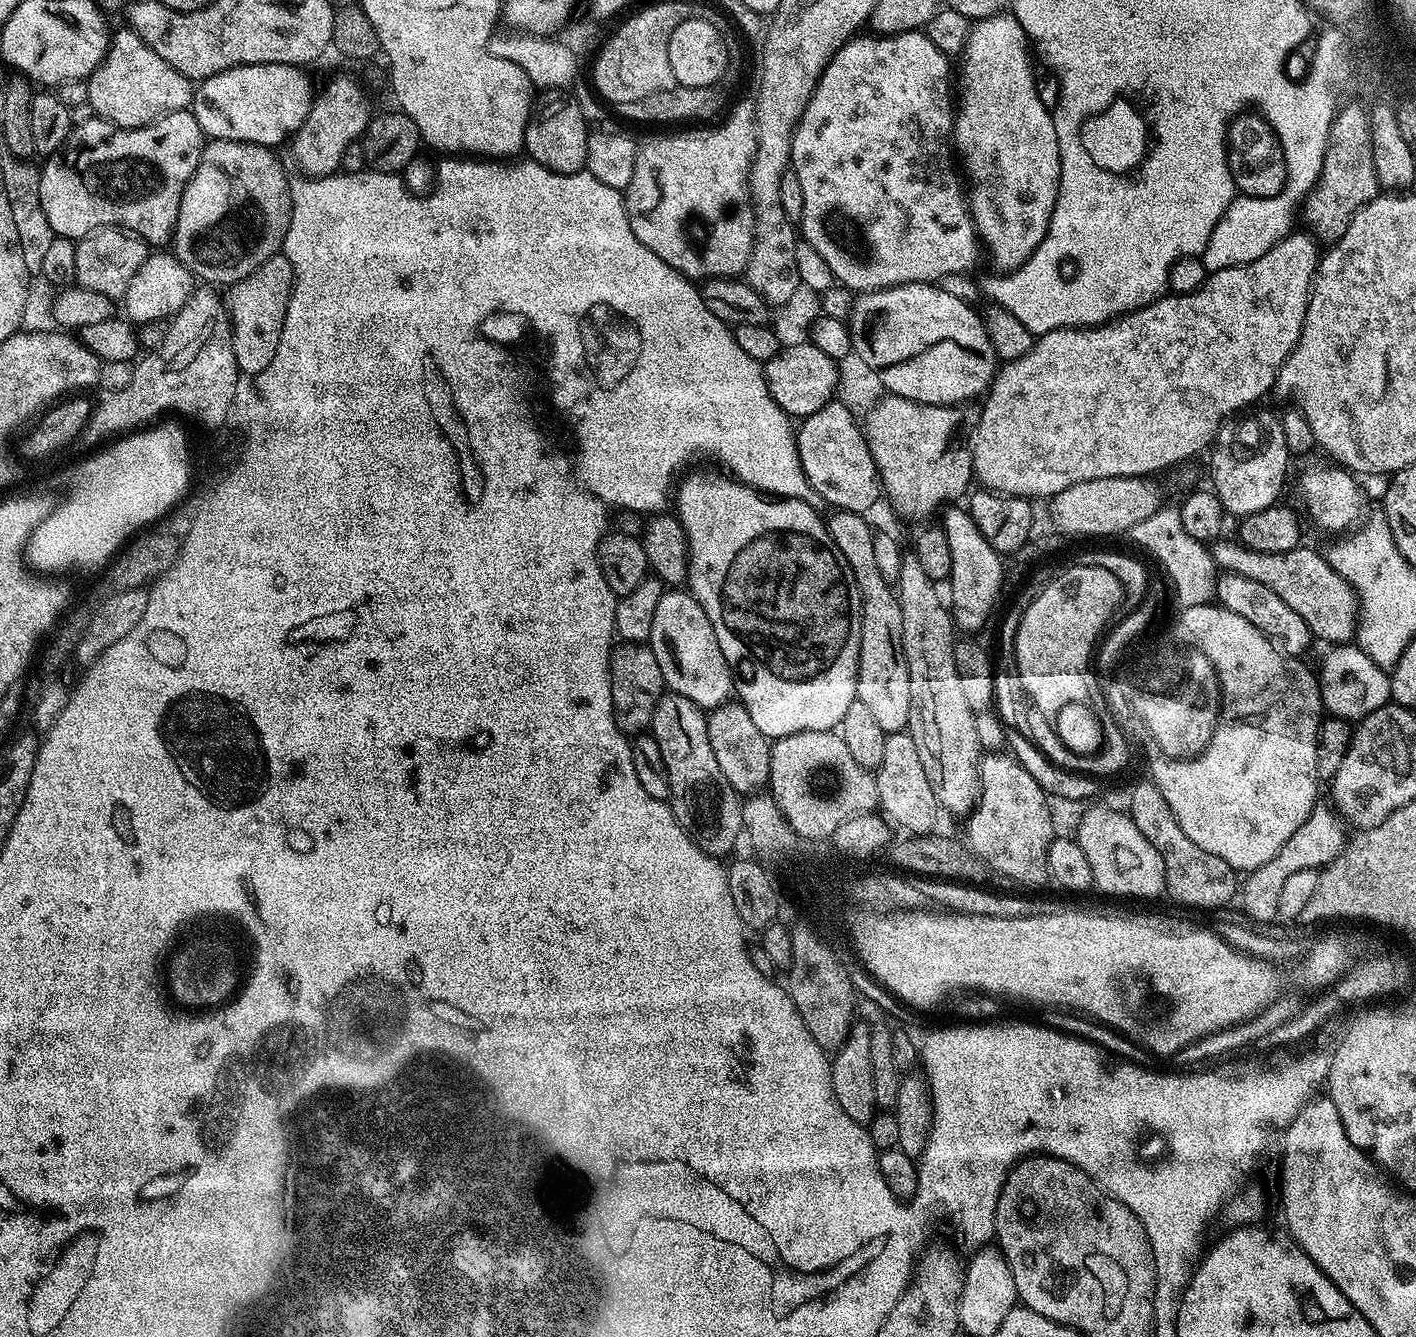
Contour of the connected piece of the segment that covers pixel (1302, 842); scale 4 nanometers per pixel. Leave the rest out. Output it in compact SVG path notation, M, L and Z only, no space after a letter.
M1324 802L1317 803L1306 822L1302 822L1302 826L1298 826L1298 830L1290 834L1286 846L1282 846L1282 850L1278 850L1278 854L1274 854L1270 862L1258 866L1243 877L1242 911L1245 915L1254 920L1275 921L1278 917L1278 902L1282 899L1282 885L1291 876L1298 874L1298 870L1325 868L1350 839L1349 833L1344 833L1344 826L1346 827L1345 821L1335 807L1327 808Z

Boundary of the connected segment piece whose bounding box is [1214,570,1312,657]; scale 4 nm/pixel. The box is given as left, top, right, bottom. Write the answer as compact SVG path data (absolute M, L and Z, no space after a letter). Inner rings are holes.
M1221 571L1214 580L1214 596L1221 608L1234 610L1234 614L1246 618L1250 626L1258 626L1262 634L1266 634L1273 642L1279 642L1281 651L1285 655L1300 656L1312 643L1312 635L1309 627L1306 626L1304 618L1299 617L1290 606L1286 606L1282 598L1262 582L1254 582L1254 578L1246 578L1242 574ZM1282 641L1282 642L1281 642Z

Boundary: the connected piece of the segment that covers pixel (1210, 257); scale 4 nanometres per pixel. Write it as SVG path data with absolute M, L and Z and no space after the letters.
M1285 186L1278 194L1270 197L1248 197L1237 195L1219 219L1217 226L1211 231L1210 241L1201 256L1208 272L1233 268L1236 265L1249 264L1256 261L1277 242L1283 240L1293 231L1292 224L1301 215L1305 197L1295 187Z

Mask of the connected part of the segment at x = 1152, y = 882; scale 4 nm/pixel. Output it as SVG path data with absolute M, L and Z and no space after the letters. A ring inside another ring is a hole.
M1093 803L1080 816L1074 838L1090 861L1092 883L1108 896L1156 896L1165 891L1166 870L1162 854L1146 842L1127 811Z

